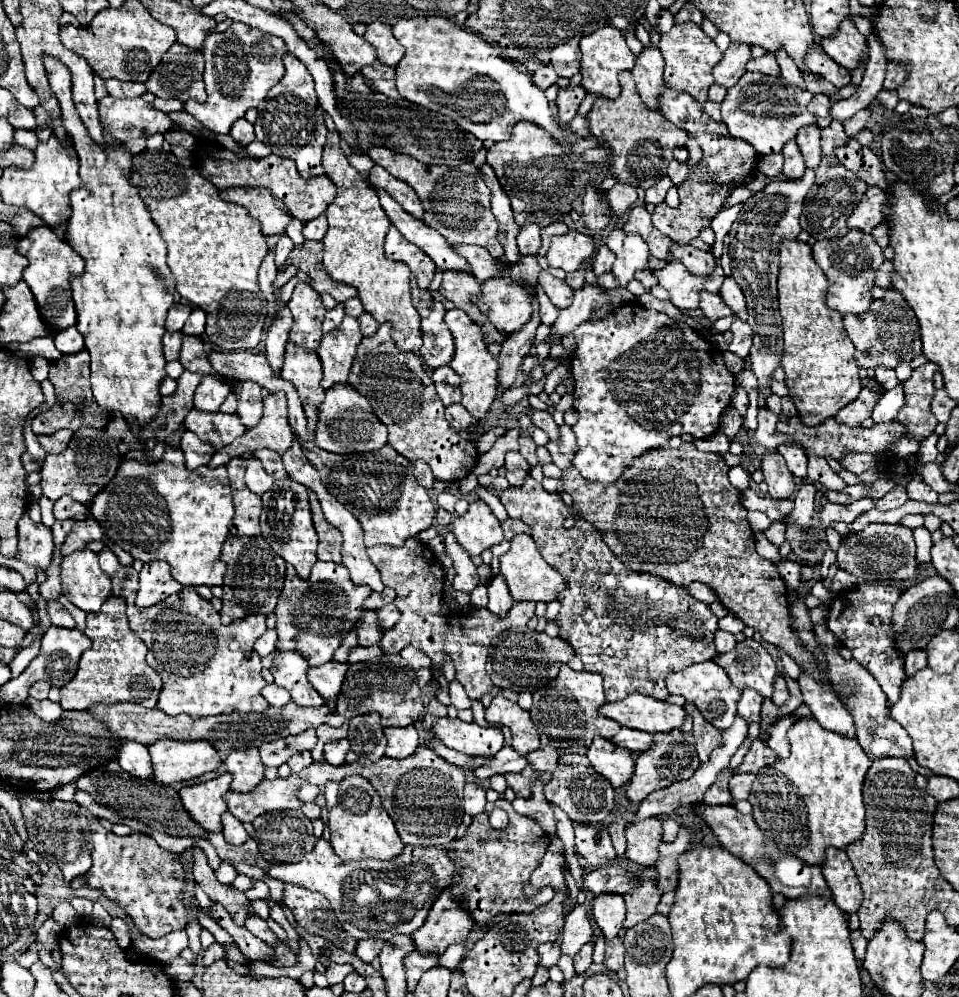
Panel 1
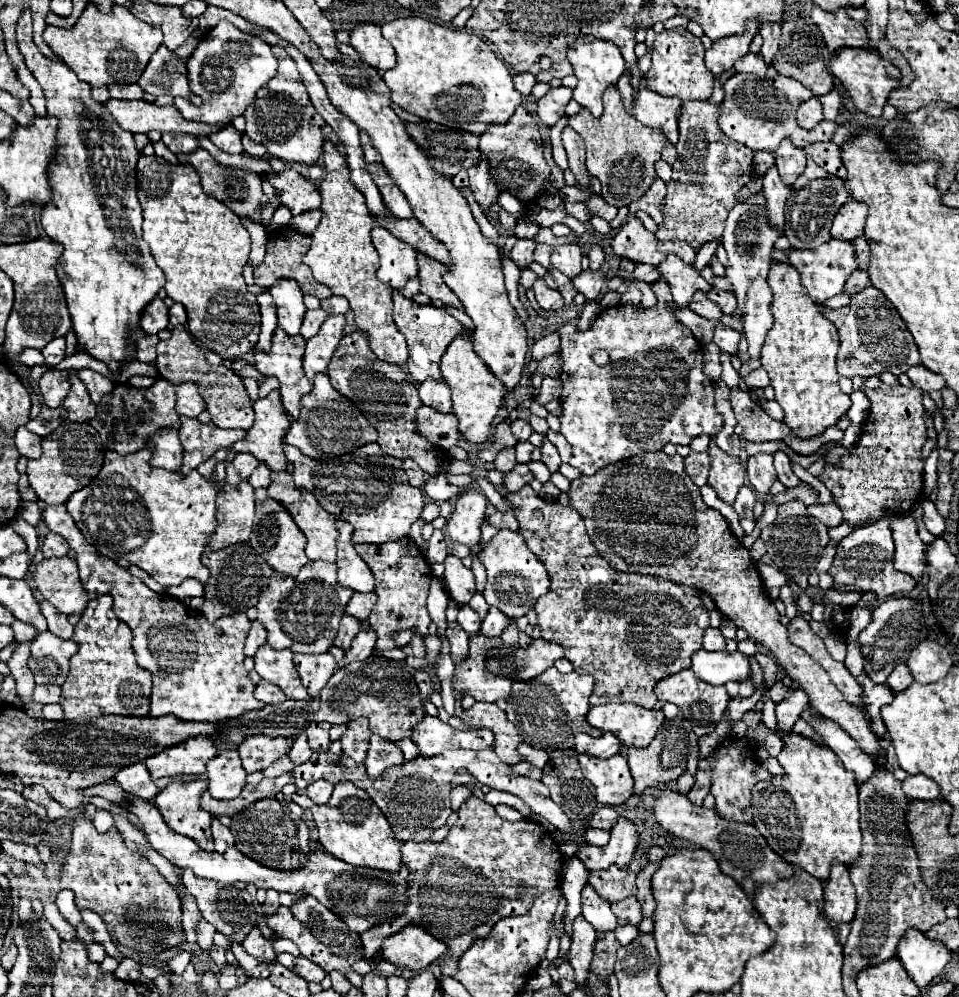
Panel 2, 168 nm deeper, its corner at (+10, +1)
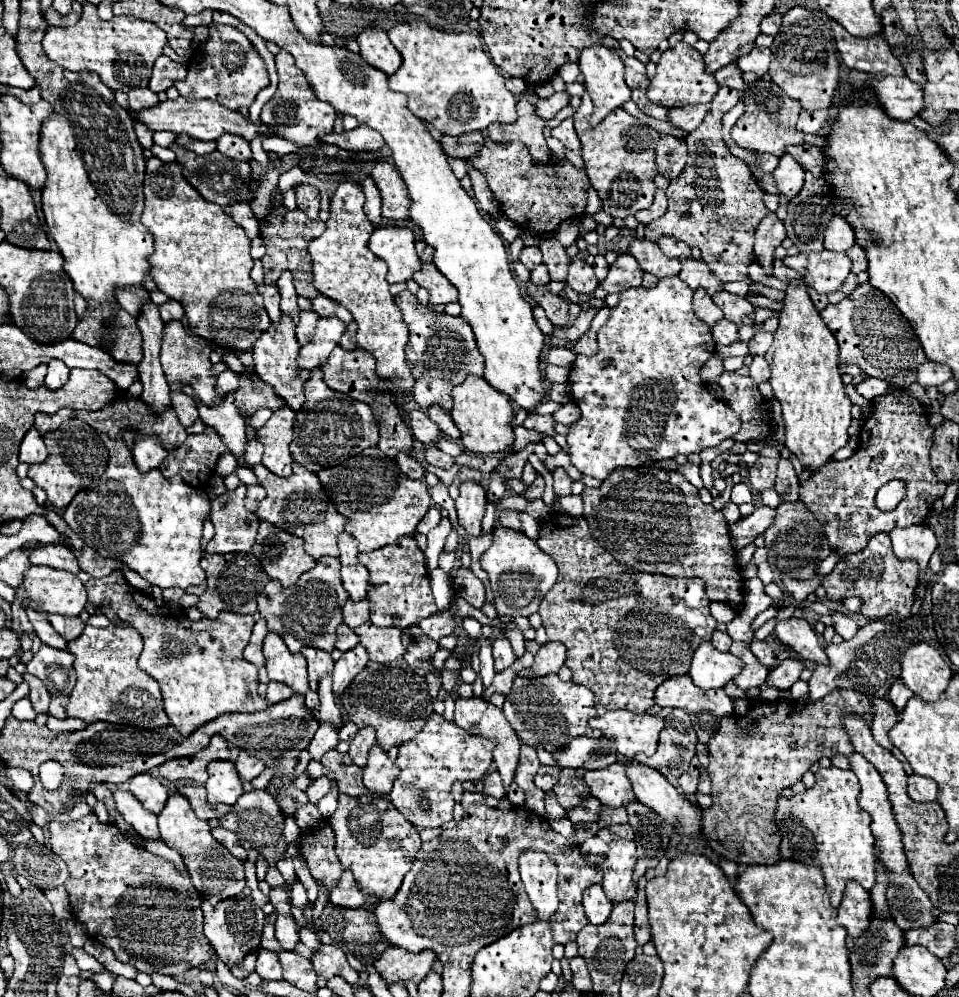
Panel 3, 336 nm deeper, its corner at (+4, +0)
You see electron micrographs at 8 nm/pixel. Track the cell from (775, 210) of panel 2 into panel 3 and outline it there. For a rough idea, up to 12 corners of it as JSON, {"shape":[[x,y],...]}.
{"shape":[[771,211],[755,229],[755,253],[771,275],[773,251],[787,237]]}

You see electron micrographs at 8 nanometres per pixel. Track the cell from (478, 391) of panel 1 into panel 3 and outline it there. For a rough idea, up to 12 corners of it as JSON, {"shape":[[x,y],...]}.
{"shape":[[485,377],[455,385],[451,417],[465,451],[513,445],[511,399]]}

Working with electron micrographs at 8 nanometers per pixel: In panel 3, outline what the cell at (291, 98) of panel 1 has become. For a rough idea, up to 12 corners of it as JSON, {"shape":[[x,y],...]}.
{"shape":[[291,53],[275,55],[279,87],[261,121],[279,137],[321,149],[337,111],[317,99]]}

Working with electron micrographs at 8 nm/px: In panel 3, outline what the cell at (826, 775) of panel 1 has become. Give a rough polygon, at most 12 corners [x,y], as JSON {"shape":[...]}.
{"shape":[[851,769],[777,799],[781,857],[819,867],[833,907],[875,885]]}

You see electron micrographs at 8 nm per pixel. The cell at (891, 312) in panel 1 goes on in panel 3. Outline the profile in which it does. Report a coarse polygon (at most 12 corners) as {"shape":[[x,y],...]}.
{"shape":[[859,285],[821,317],[839,361],[903,389],[927,361],[891,299]]}

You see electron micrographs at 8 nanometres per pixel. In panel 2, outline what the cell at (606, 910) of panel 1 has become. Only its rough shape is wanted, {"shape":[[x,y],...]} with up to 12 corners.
{"shape":[[589,884],[581,892],[583,918],[597,930],[615,930],[617,918]]}

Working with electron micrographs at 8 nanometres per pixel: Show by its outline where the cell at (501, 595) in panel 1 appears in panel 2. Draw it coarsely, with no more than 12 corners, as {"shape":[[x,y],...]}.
{"shape":[[489,608],[481,634],[499,636],[509,624],[497,608]]}

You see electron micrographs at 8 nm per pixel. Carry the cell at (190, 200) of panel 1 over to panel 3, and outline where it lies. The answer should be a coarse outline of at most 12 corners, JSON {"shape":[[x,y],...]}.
{"shape":[[147,161],[153,279],[233,353],[269,329],[245,231]]}

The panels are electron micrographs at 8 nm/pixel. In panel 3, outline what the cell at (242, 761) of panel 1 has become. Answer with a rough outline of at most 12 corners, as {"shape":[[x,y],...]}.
{"shape":[[211,761],[205,783],[211,805],[235,805],[243,781],[233,761]]}

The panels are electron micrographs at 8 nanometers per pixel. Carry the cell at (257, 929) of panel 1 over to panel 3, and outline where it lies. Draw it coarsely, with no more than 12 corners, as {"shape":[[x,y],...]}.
{"shape":[[259,949],[255,971],[261,979],[283,977],[275,951]]}

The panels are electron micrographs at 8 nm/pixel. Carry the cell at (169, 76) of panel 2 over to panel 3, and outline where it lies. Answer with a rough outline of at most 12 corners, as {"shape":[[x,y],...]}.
{"shape":[[161,55],[153,65],[149,89],[169,89],[187,77],[185,65]]}

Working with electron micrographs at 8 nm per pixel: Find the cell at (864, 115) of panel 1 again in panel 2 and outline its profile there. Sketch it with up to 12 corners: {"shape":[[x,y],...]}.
{"shape":[[735,74],[719,126],[751,150],[831,140],[835,122],[811,130],[797,108],[813,94],[787,76]]}

